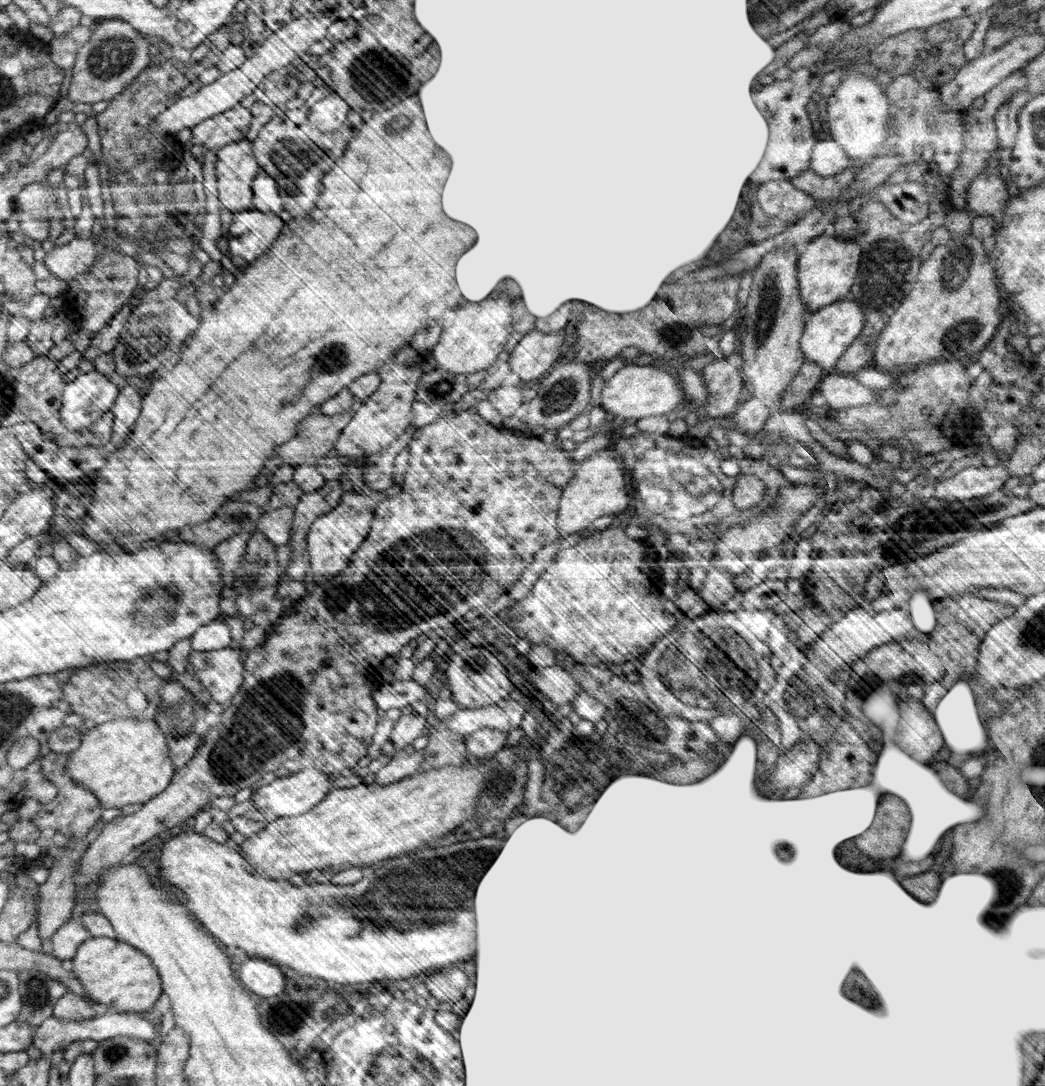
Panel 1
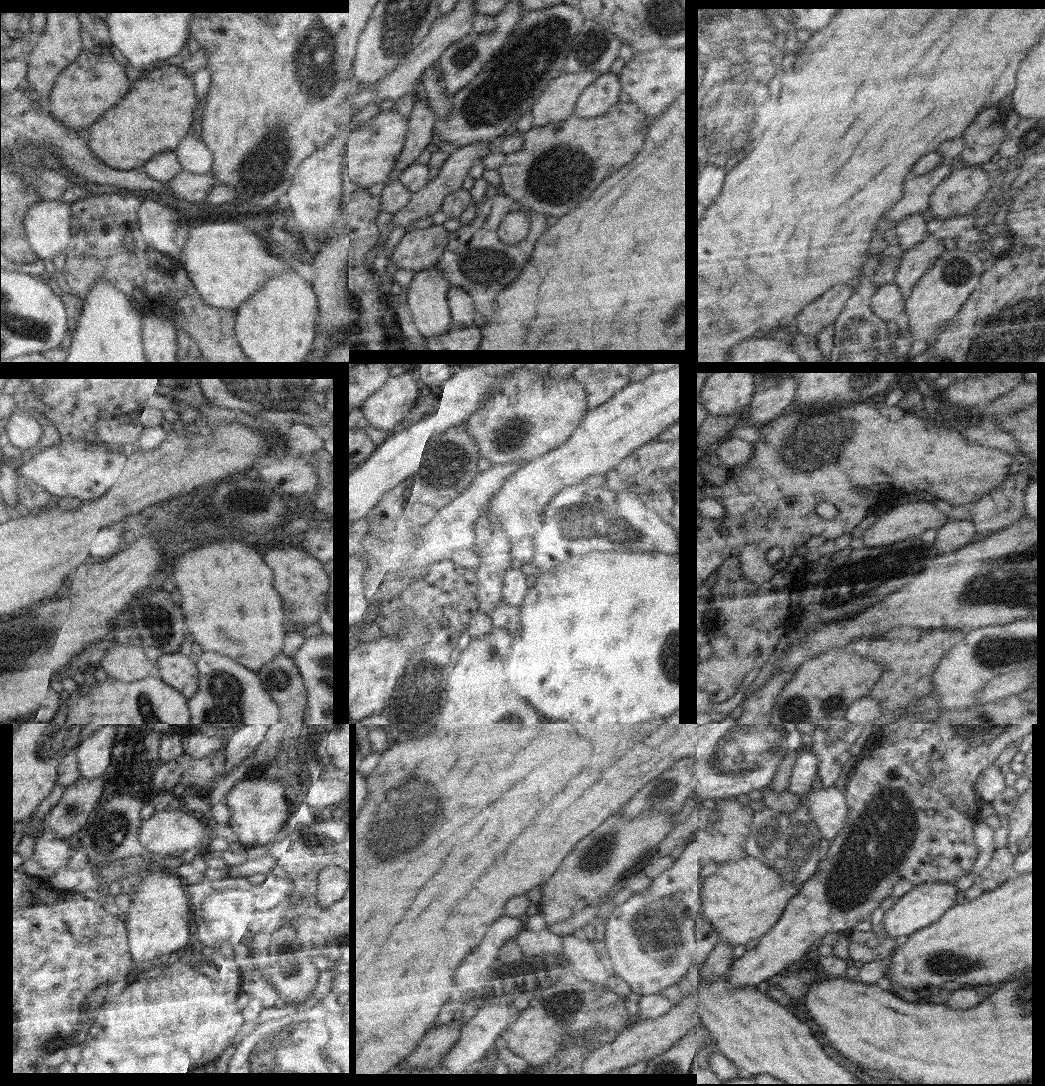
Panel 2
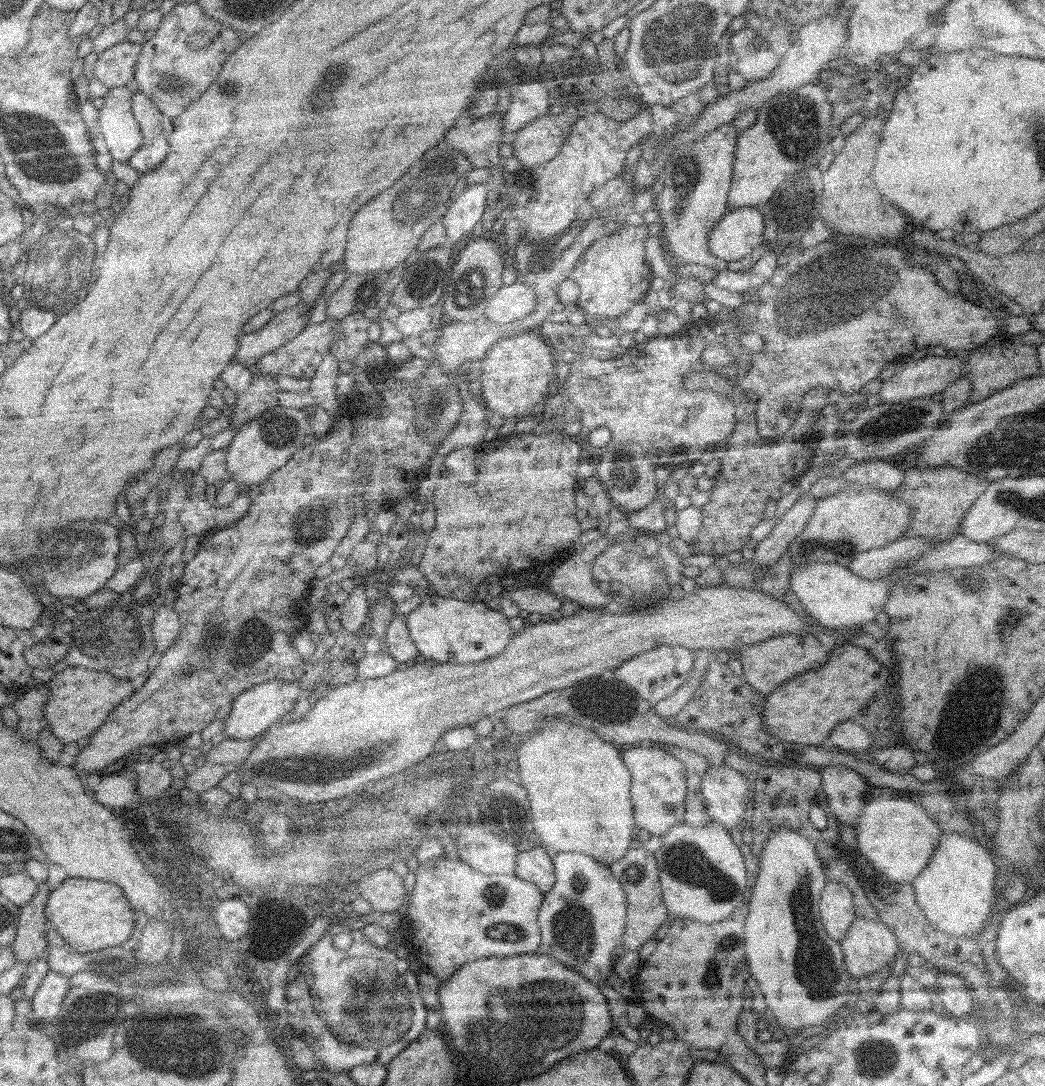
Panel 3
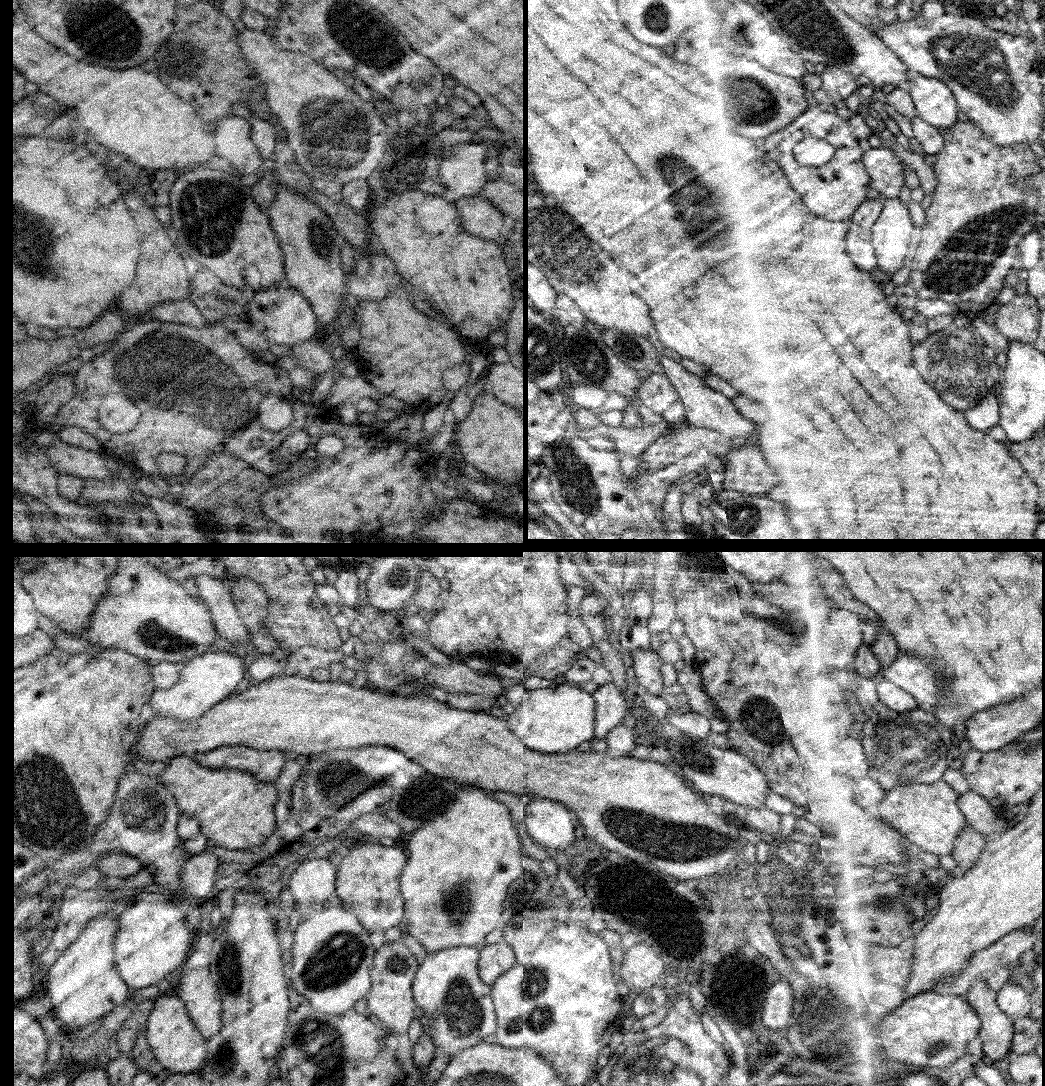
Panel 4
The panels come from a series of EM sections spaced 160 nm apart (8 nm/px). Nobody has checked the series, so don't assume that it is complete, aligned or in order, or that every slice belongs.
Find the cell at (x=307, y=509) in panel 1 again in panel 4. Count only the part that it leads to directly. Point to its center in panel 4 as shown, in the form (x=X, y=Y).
(x=743, y=470)

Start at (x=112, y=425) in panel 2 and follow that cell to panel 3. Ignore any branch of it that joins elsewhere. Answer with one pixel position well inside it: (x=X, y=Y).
(x=533, y=601)

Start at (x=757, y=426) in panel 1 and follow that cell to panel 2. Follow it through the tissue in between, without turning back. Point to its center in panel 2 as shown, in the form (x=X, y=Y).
(x=320, y=793)

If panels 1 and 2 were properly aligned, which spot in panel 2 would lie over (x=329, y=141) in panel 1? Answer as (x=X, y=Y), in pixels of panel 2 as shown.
(x=520, y=252)

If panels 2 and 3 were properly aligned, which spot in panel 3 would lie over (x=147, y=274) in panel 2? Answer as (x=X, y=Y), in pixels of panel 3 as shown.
(x=833, y=849)

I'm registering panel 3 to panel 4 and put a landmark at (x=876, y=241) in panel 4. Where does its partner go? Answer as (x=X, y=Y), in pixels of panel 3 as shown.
(x=137, y=134)

